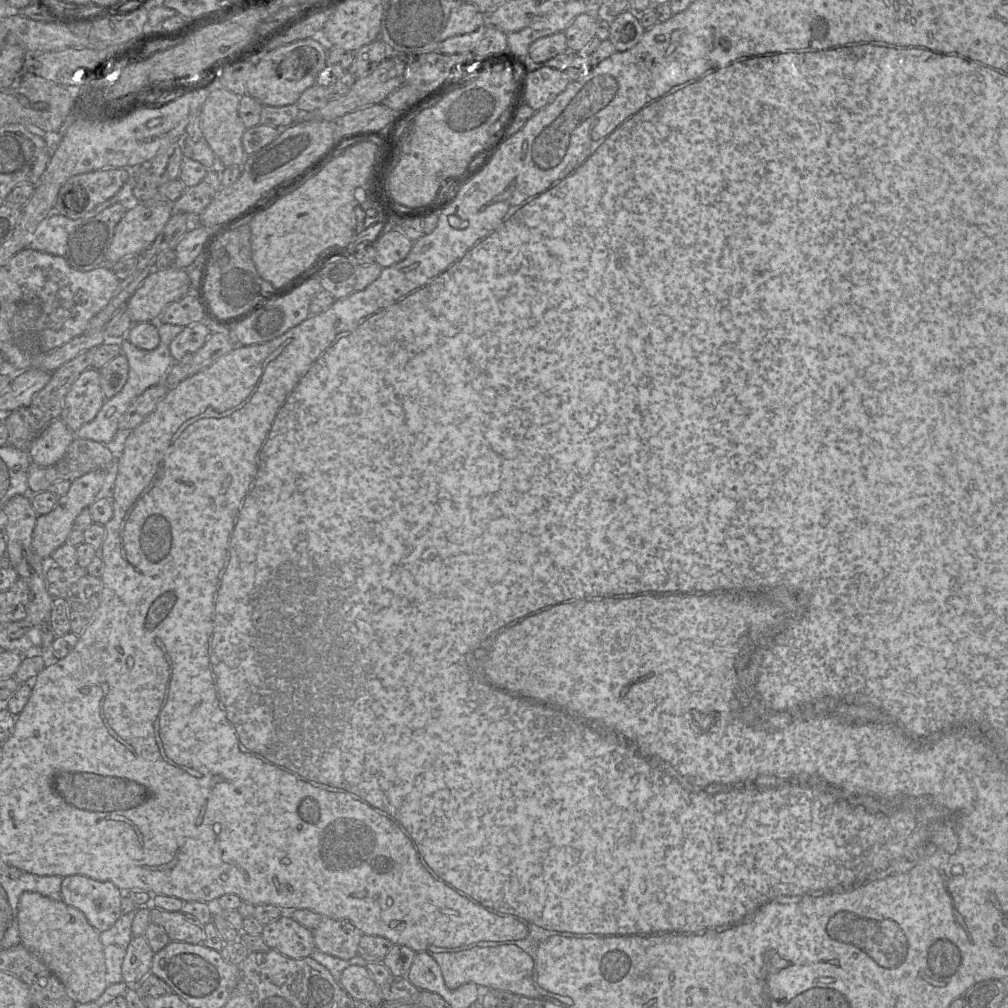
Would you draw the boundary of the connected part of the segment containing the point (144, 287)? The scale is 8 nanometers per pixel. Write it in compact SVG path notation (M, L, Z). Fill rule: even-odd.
M177 267L153 270L127 301L133 324L157 322L163 310L190 293L187 273Z

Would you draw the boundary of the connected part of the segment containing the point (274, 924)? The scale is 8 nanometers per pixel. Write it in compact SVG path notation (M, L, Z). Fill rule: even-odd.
M283 914L264 926L261 936L270 949L292 959L306 958L316 948L312 930L289 914Z

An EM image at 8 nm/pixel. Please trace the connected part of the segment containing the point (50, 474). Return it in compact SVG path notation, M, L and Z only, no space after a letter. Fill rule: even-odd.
M75 438L64 456L52 466L40 466L31 462L28 468L28 485L34 493L48 491L57 496L66 494L71 484L79 477L107 468L113 462L113 451L108 446L92 440Z

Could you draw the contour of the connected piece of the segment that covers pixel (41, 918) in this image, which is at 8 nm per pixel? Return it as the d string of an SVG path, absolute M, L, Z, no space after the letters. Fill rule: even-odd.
M24 892L19 901L18 927L24 947L57 976L76 1004L93 1002L107 989L109 984L100 933L80 910L62 900Z

